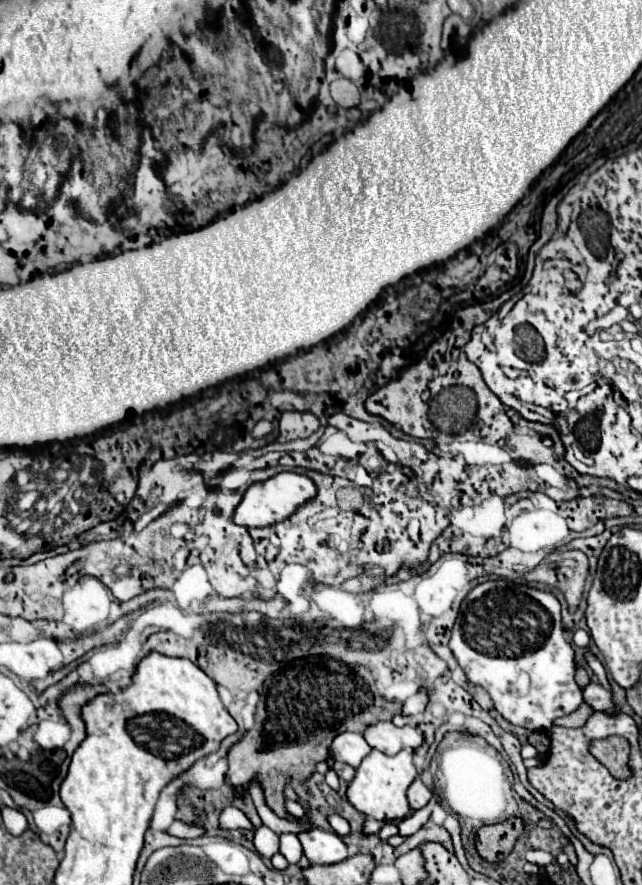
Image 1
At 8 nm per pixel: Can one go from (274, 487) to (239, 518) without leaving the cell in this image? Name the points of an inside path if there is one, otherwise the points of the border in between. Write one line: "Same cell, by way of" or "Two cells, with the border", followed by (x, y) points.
Same cell, by way of (261, 508)

